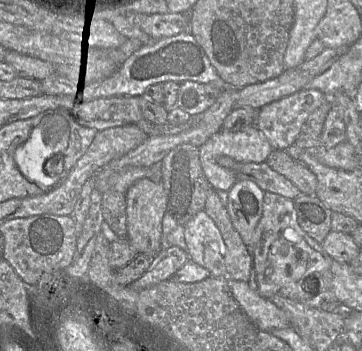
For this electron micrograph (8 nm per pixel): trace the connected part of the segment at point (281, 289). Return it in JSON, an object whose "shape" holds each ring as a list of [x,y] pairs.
{"shape":[[[265,192],[263,215],[250,241],[249,252],[252,272],[248,284],[260,296],[270,299],[279,295],[321,311],[340,312],[341,302],[333,288],[334,259],[300,227],[293,200]]]}

